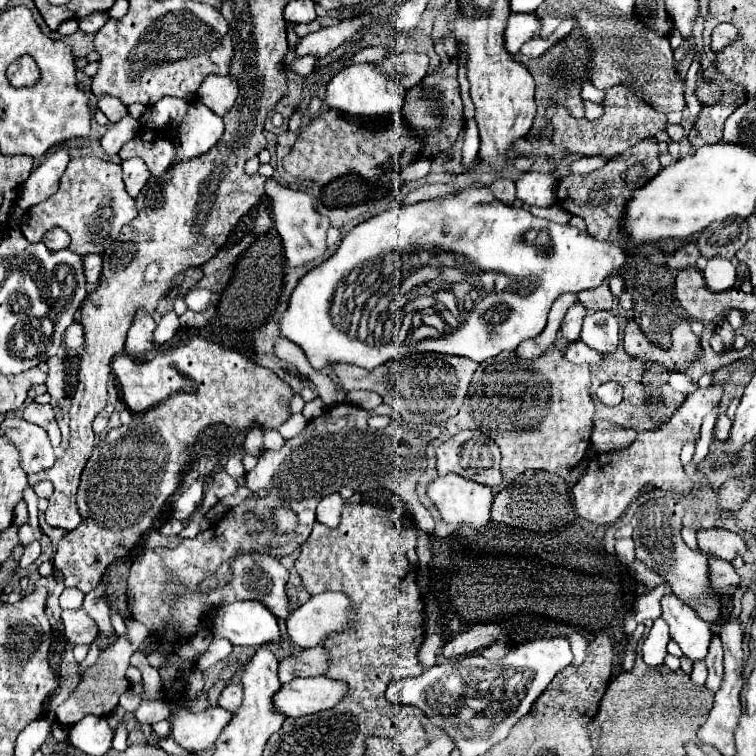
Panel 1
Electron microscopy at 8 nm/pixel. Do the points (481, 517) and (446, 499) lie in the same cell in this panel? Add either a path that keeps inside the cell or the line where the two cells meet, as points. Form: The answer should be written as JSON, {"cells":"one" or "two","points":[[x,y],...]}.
{"cells":"one","points":[[463,506]]}

